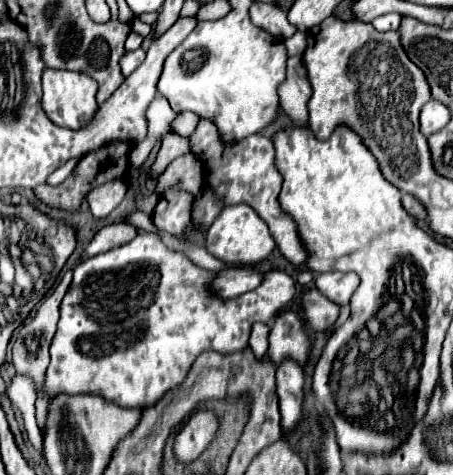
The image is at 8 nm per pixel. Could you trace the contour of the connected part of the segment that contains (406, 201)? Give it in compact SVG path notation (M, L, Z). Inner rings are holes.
M403 194L401 204L403 204L403 208L407 210L407 214L409 214L409 216L413 216L415 220L427 220L425 206L423 206L417 198L413 198L411 194Z

